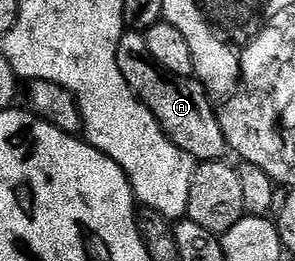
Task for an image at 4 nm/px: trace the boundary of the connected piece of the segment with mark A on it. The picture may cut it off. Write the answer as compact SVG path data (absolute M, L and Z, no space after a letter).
M125 29L118 40L116 68L119 77L135 94L136 101L156 117L160 130L184 154L196 158L197 163L219 162L229 153L226 136L222 136L222 124L217 107L204 85L195 77L183 78L166 72L158 60L154 60L143 33Z

